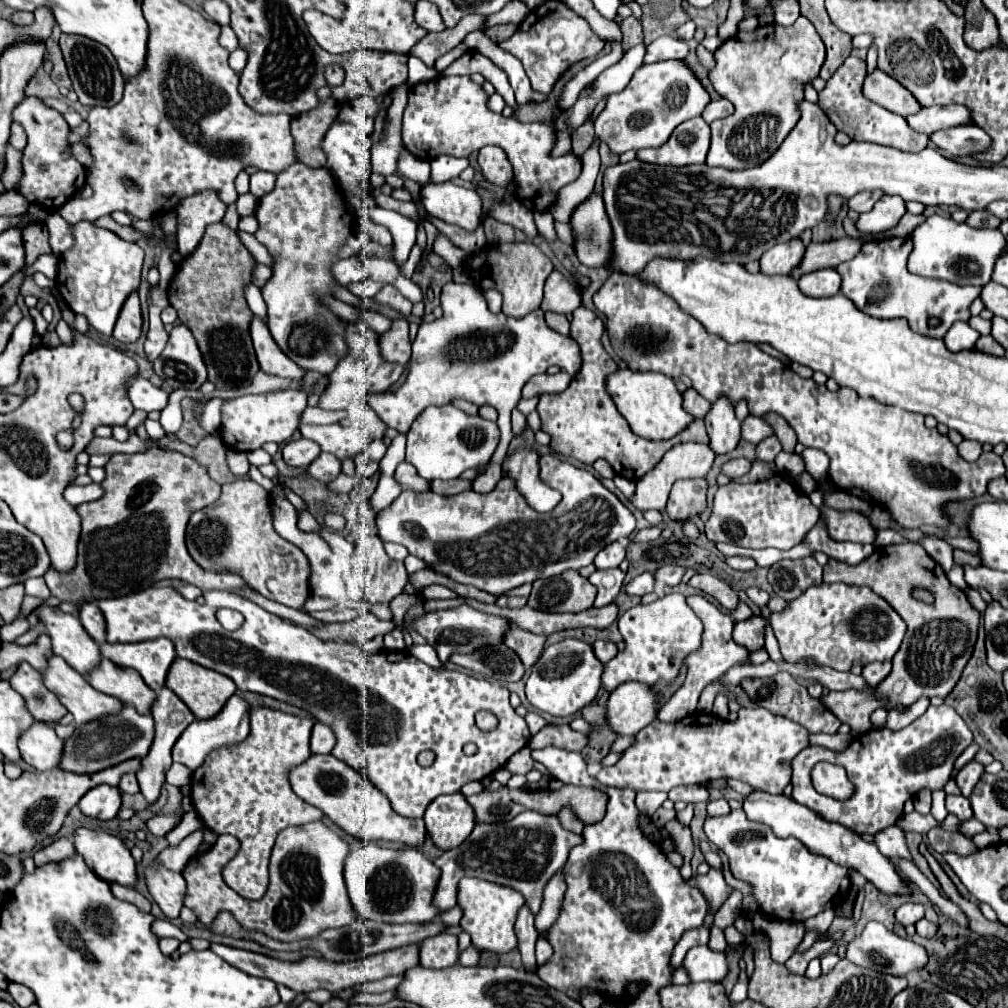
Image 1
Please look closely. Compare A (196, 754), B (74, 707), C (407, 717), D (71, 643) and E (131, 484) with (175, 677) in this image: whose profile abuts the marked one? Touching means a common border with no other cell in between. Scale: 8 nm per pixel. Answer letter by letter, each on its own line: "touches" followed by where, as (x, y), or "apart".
A: touches (217, 712)
B: apart
C: touches (210, 669)
D: apart
E: apart

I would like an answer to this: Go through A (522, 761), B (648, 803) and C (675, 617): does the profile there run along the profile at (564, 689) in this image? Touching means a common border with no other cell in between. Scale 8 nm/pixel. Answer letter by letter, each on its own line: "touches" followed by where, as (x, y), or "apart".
A: apart
B: apart
C: touches (601, 674)

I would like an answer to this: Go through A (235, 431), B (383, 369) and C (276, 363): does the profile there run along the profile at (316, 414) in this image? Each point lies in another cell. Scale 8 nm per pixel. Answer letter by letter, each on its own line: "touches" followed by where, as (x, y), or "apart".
A: touches (300, 415)
B: touches (325, 408)
C: apart

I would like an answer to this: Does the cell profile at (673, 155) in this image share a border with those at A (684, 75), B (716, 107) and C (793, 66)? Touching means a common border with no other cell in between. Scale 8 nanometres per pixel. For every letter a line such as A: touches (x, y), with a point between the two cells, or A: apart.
A: touches (670, 135)
B: touches (705, 120)
C: touches (709, 143)

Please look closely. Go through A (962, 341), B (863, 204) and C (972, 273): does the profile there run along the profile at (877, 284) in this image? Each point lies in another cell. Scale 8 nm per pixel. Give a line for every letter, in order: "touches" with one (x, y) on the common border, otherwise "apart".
A: touches (952, 325)
B: apart
C: touches (932, 277)

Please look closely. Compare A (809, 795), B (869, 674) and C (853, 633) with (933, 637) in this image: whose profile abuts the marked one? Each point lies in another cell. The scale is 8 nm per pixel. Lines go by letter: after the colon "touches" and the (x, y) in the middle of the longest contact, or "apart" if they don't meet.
A: touches (863, 732)
B: touches (885, 676)
C: touches (884, 600)

